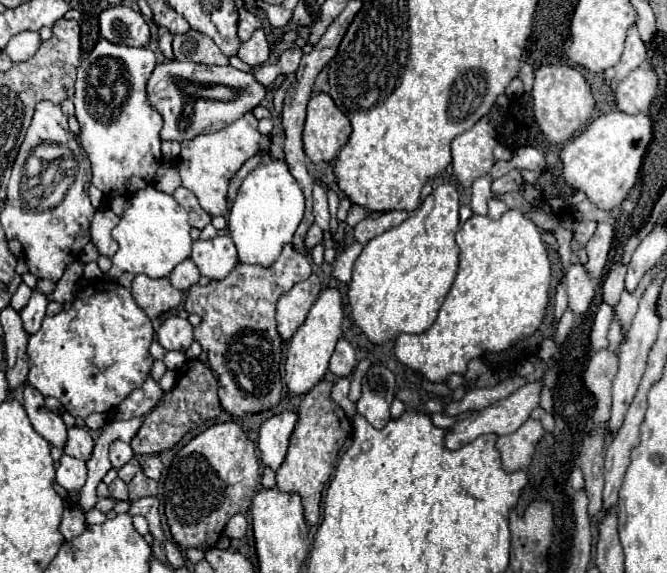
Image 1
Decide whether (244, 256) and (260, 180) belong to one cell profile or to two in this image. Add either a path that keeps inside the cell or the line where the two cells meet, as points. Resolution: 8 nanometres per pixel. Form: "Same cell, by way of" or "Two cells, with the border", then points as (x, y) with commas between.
Same cell, by way of (254, 216)

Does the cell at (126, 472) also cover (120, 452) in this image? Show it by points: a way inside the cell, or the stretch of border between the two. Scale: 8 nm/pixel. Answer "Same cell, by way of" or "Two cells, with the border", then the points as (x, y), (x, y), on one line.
Two cells, with the border (118, 470), (121, 469), (123, 465), (126, 465), (134, 456)

